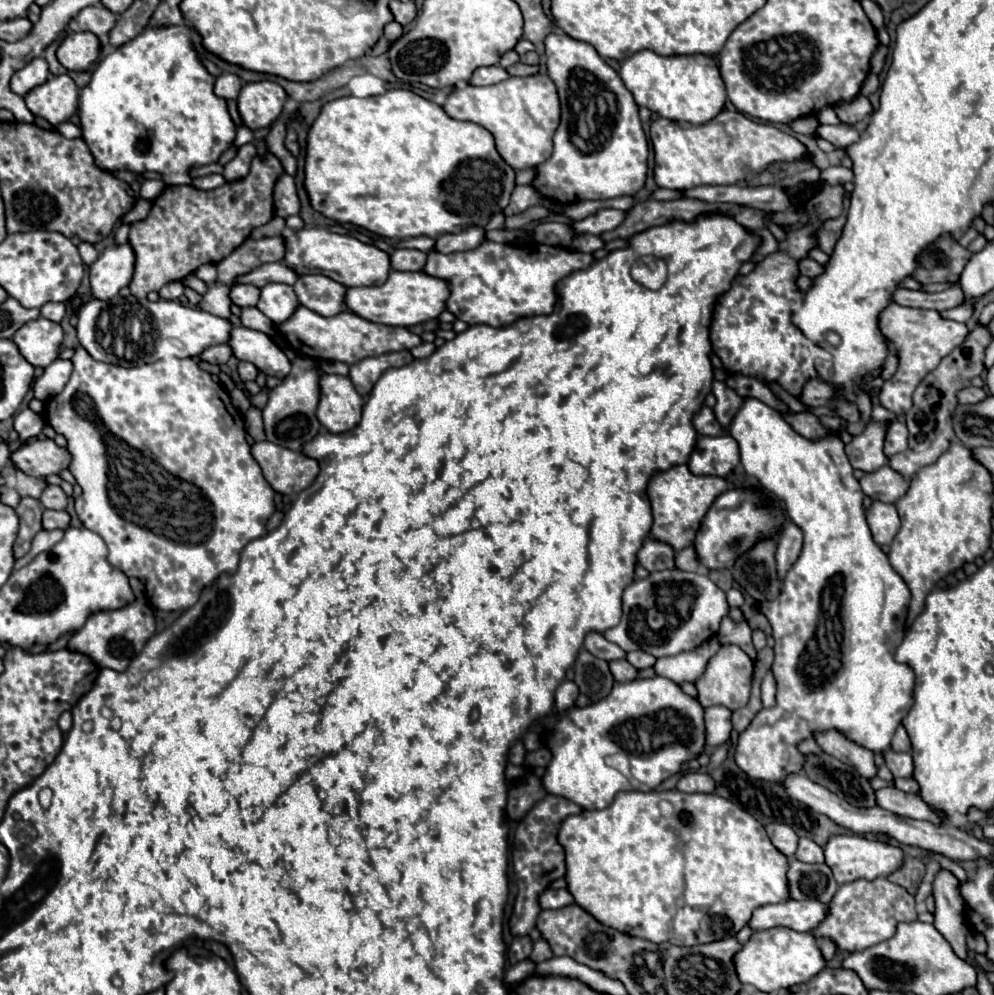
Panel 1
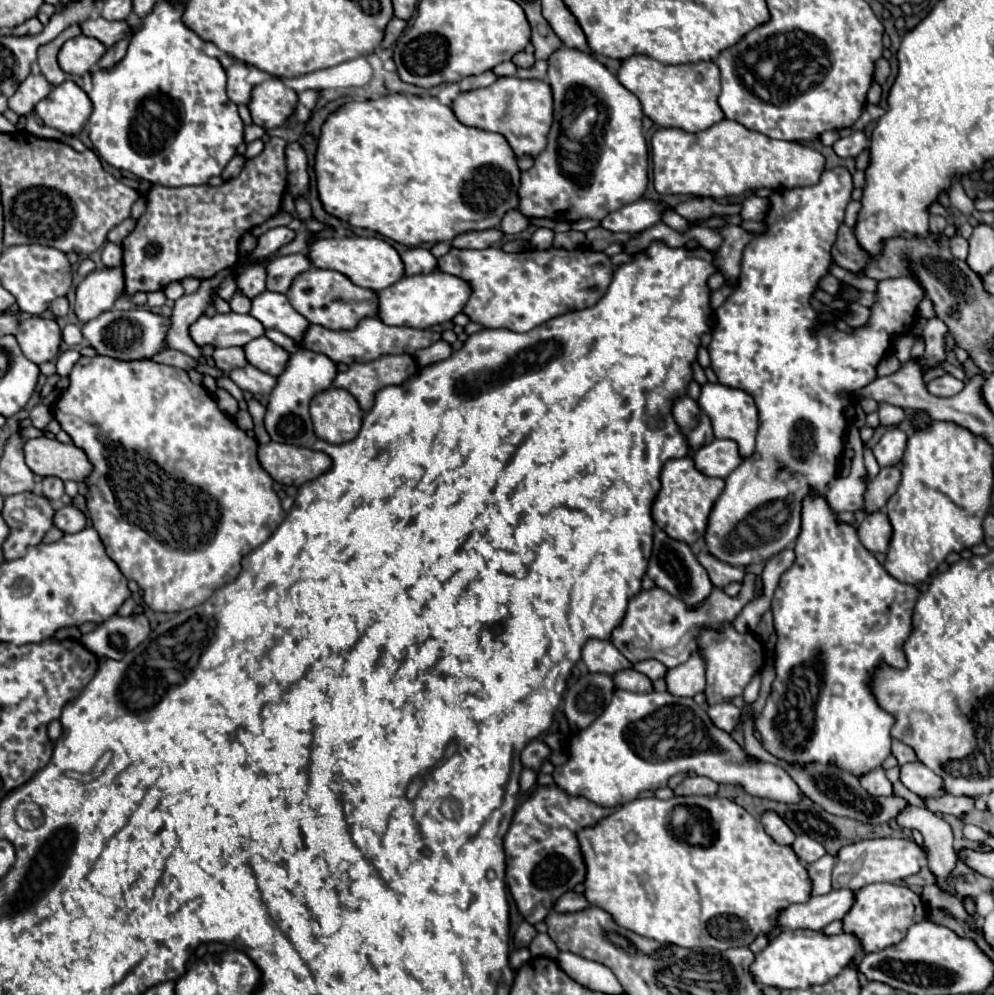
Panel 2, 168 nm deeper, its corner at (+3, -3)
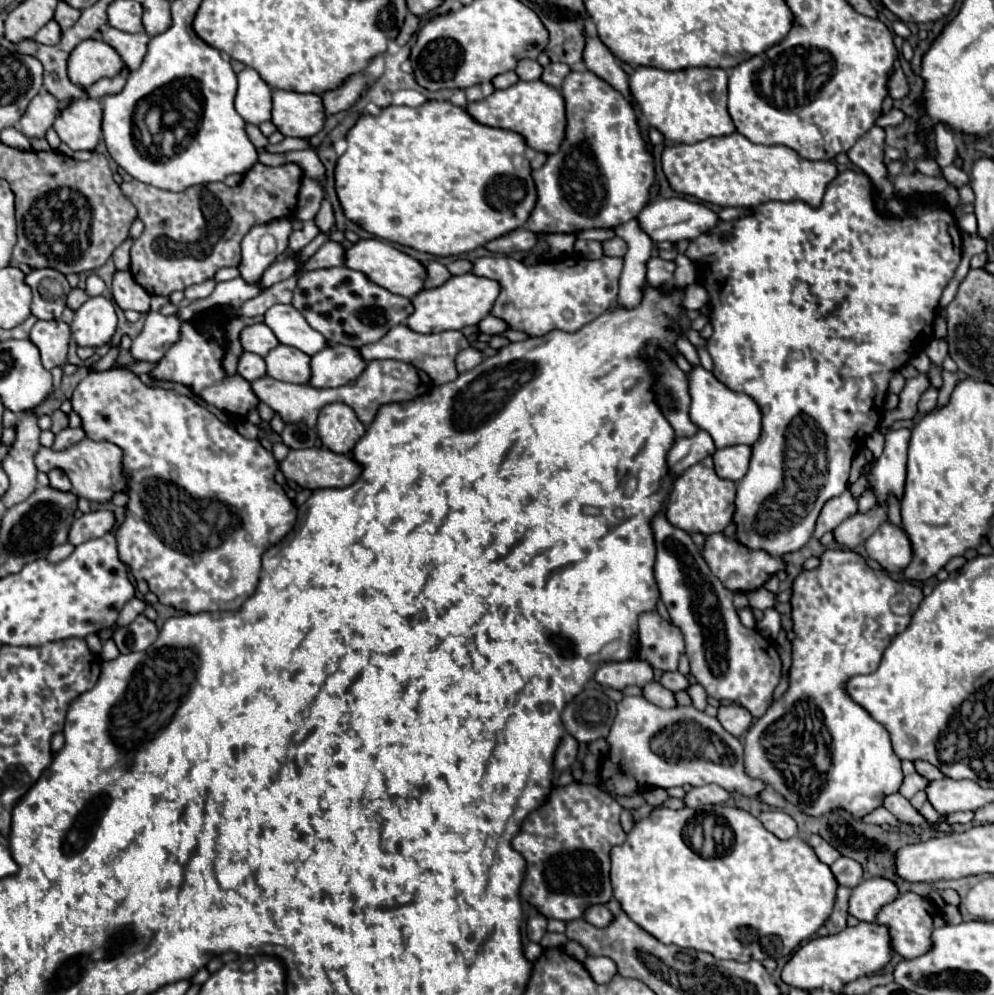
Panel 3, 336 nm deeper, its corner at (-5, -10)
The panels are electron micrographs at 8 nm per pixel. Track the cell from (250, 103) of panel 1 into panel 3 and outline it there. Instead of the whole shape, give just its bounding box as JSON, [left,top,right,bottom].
[273,90,325,138]

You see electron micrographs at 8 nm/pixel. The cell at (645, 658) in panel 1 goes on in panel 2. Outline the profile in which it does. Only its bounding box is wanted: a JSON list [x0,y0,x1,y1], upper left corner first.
[633,659,667,681]

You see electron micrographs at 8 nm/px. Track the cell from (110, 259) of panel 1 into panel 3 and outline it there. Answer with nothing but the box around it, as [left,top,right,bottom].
[71,296,117,346]

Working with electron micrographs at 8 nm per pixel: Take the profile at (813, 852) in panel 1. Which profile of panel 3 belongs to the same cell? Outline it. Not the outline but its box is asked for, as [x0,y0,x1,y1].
[807,834,841,864]

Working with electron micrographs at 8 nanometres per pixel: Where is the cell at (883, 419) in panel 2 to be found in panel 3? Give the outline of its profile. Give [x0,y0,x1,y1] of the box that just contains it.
[881,374,929,426]

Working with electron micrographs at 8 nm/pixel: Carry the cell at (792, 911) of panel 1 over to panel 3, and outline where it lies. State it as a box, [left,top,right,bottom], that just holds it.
[849,878,899,922]

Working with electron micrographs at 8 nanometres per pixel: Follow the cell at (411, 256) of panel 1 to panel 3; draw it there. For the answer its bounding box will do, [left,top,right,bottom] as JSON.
[425,262,451,288]

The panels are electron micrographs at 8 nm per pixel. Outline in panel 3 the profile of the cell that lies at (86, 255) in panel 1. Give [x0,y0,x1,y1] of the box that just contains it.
[87,274,107,296]

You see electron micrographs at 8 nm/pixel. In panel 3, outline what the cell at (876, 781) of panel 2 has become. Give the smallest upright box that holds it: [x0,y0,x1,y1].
[885,794,927,826]

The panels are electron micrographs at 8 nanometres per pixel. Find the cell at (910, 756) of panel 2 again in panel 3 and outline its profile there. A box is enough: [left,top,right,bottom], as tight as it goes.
[915,762,945,780]

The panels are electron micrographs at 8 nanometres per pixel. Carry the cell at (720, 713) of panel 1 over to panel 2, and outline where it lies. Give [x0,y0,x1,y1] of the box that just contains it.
[707,703,741,733]

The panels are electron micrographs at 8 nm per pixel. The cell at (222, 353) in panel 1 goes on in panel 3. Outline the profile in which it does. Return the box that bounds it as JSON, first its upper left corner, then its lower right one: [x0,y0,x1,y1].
[237,352,267,382]

